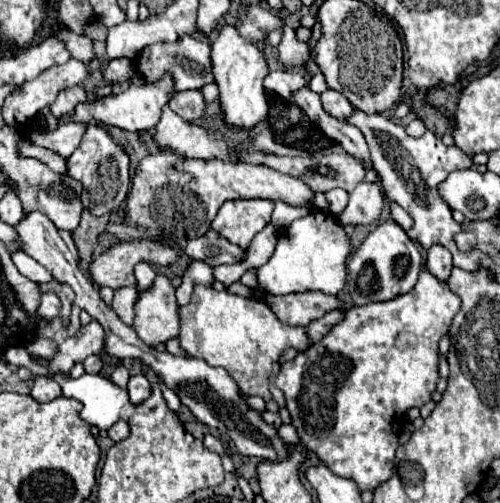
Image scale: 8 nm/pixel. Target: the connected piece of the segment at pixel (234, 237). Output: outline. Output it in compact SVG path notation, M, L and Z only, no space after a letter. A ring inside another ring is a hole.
M233 199L225 201L211 227L233 245L247 249L251 239L271 221L275 203L267 199Z

